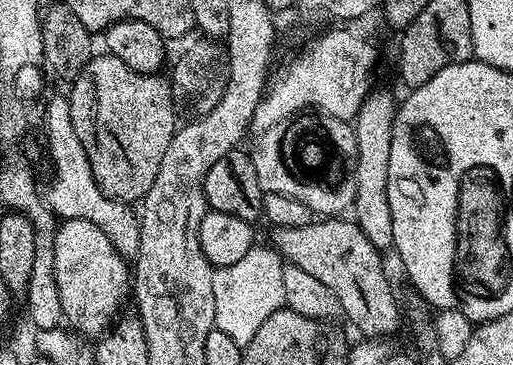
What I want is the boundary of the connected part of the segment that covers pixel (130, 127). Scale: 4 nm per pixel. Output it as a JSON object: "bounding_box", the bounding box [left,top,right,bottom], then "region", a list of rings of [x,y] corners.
{"bounding_box":[67,51,179,203],"region":[[[101,51],[90,59],[87,67],[83,67],[80,75],[73,78],[71,82],[71,88],[73,88],[73,90],[67,93],[71,127],[75,127],[75,135],[79,135],[79,143],[83,143],[83,151],[87,151],[87,159],[91,163],[95,181],[99,183],[99,189],[103,191],[103,195],[107,195],[111,199],[124,201],[126,203],[140,202],[147,195],[147,191],[151,191],[151,183],[155,183],[155,175],[159,175],[159,163],[163,163],[163,155],[167,151],[167,143],[171,143],[174,132],[179,125],[179,120],[177,121],[176,115],[173,114],[173,109],[175,110],[173,86],[166,78],[165,81],[163,78],[164,76],[156,73],[131,71],[131,67],[127,67],[127,63],[123,63],[123,59],[115,59],[109,53]]]}

